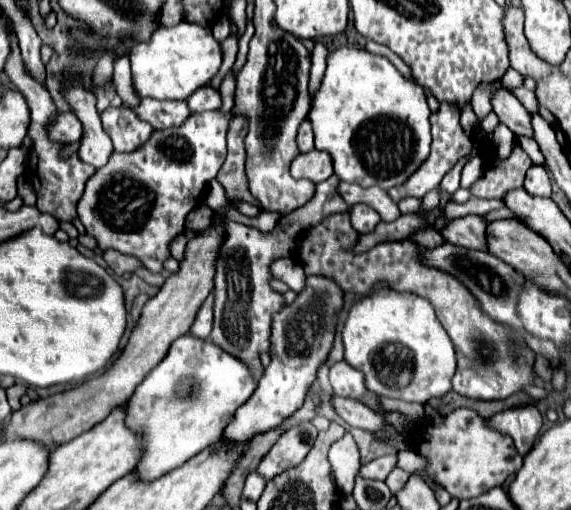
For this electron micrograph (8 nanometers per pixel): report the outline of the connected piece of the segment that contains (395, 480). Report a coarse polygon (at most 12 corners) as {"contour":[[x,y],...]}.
{"contour":[[394,468],[388,474],[386,484],[392,492],[406,484],[408,472]]}

